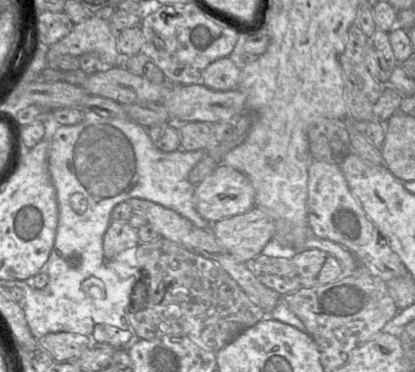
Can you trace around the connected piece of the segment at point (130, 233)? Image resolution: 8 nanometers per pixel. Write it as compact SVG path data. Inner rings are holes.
M111 220L103 237L103 254L112 259L122 251L137 246L140 242L137 230L126 220Z

